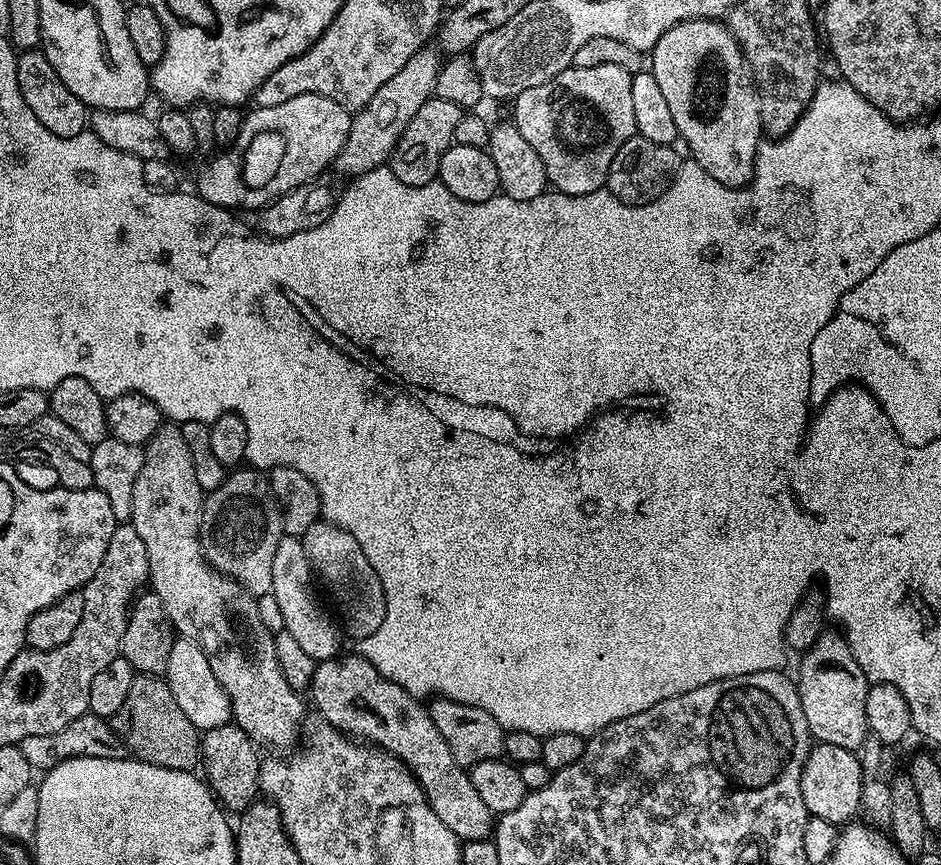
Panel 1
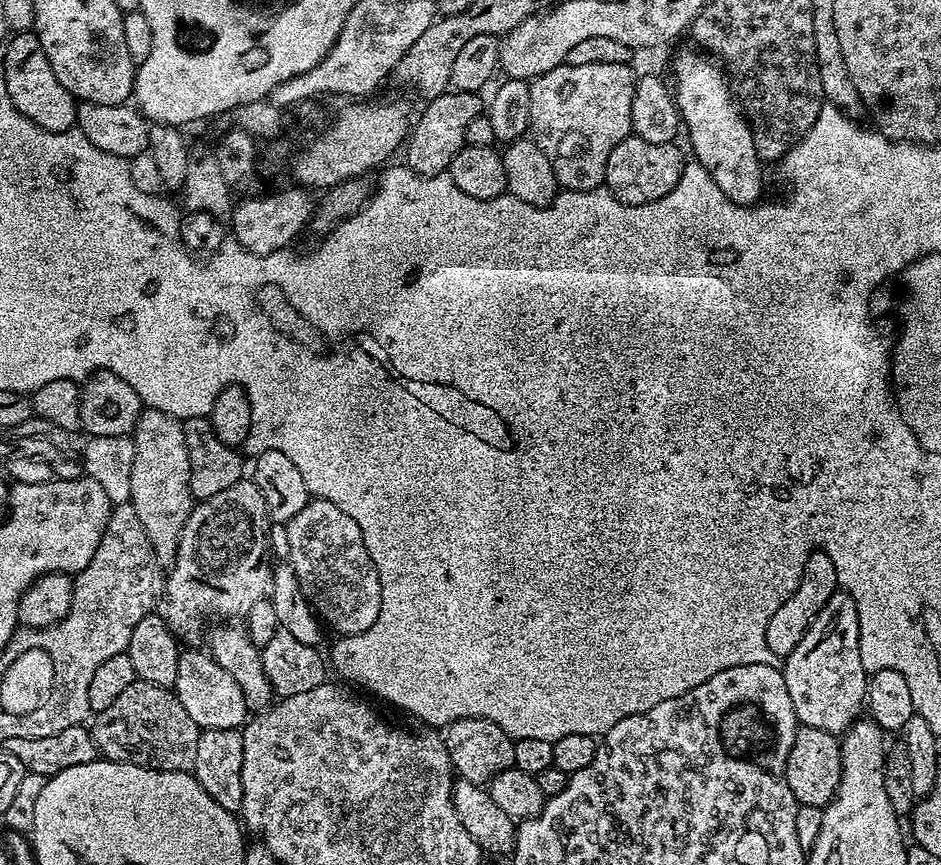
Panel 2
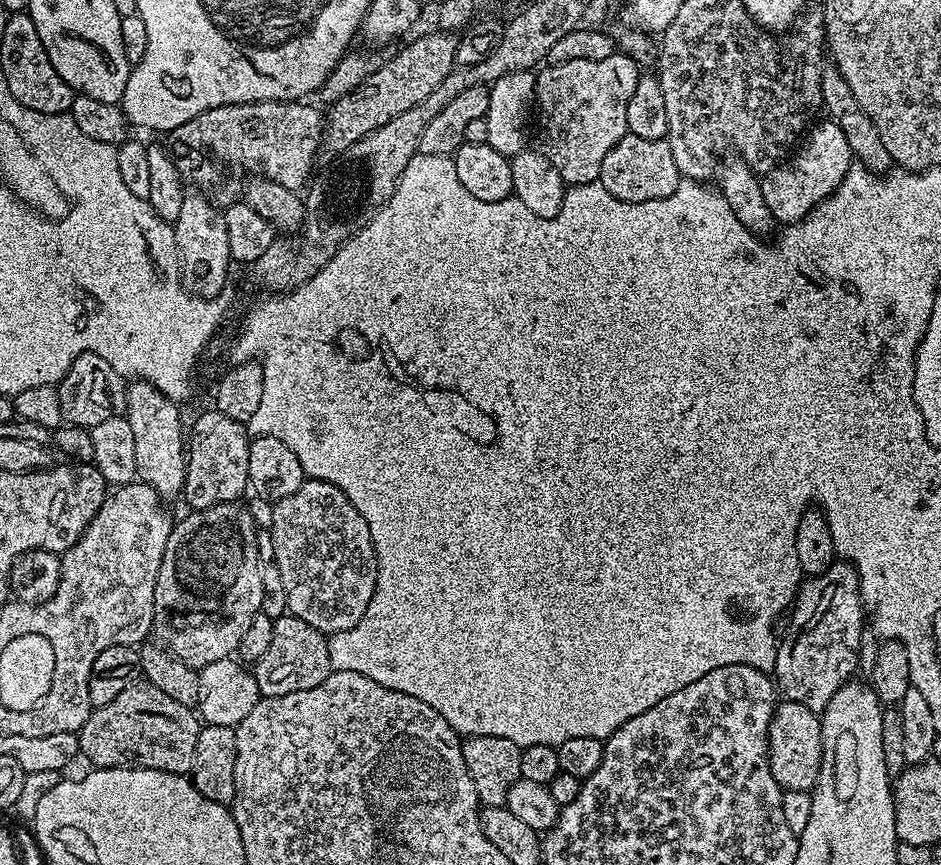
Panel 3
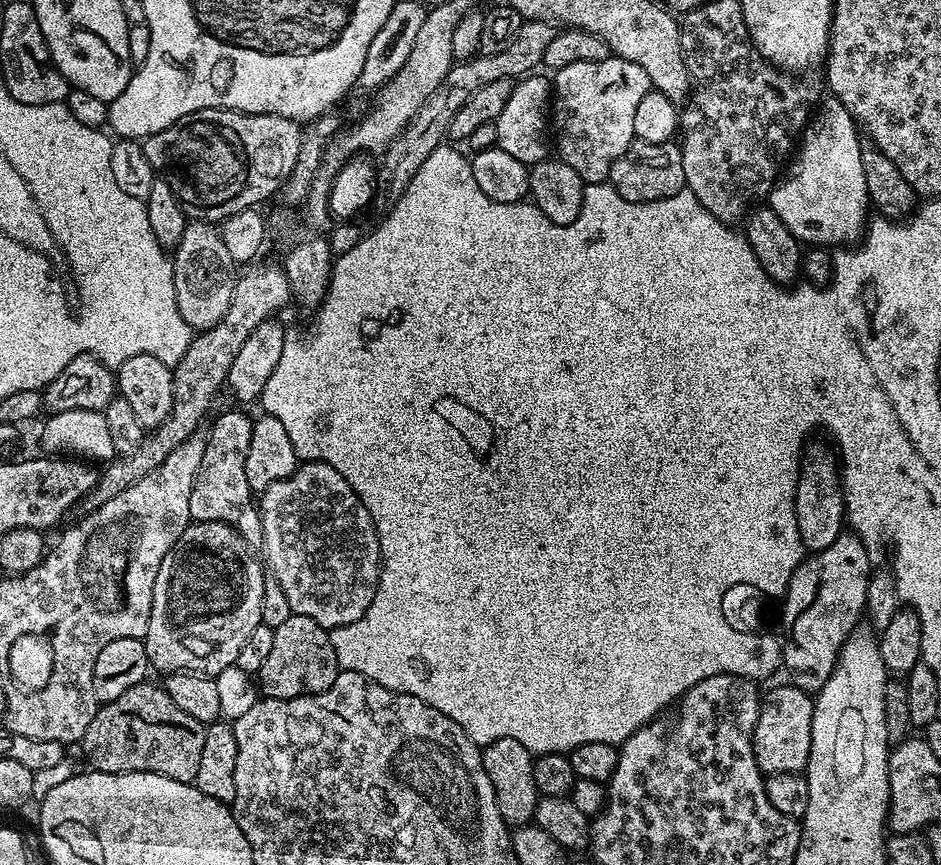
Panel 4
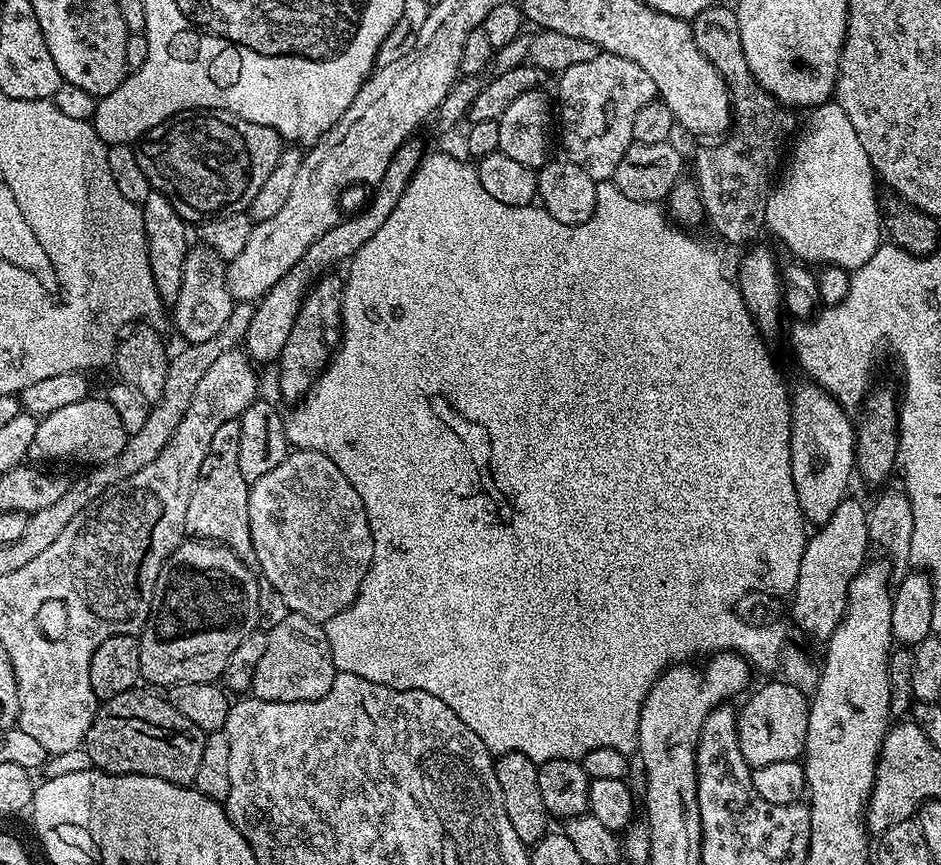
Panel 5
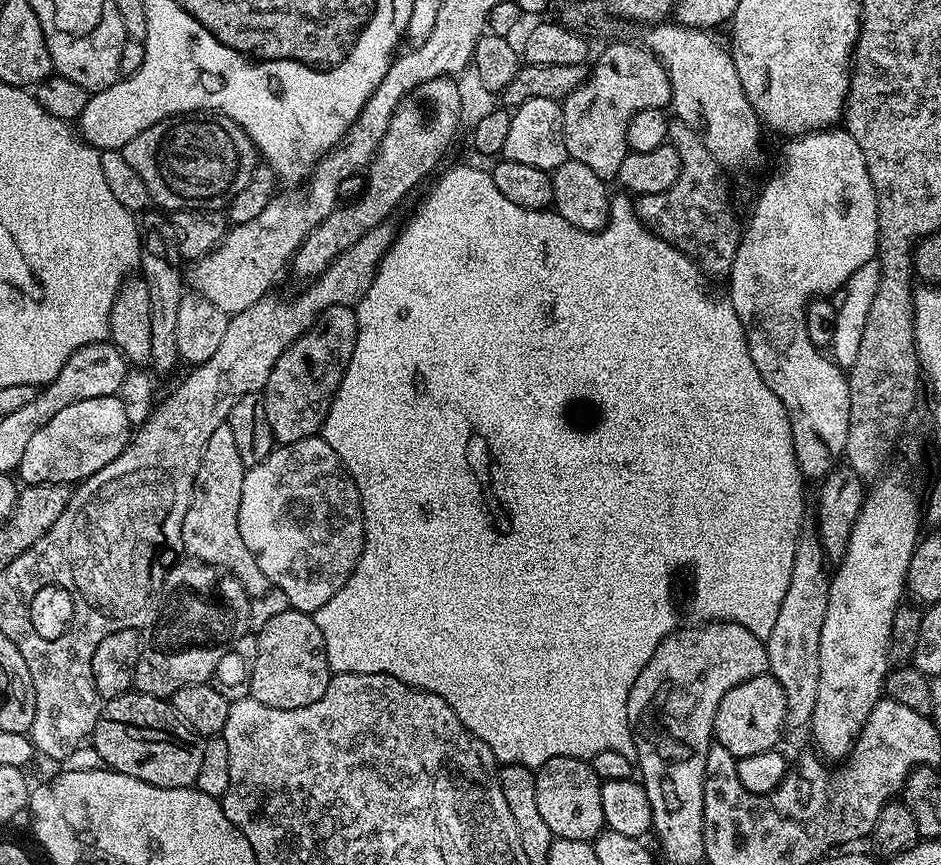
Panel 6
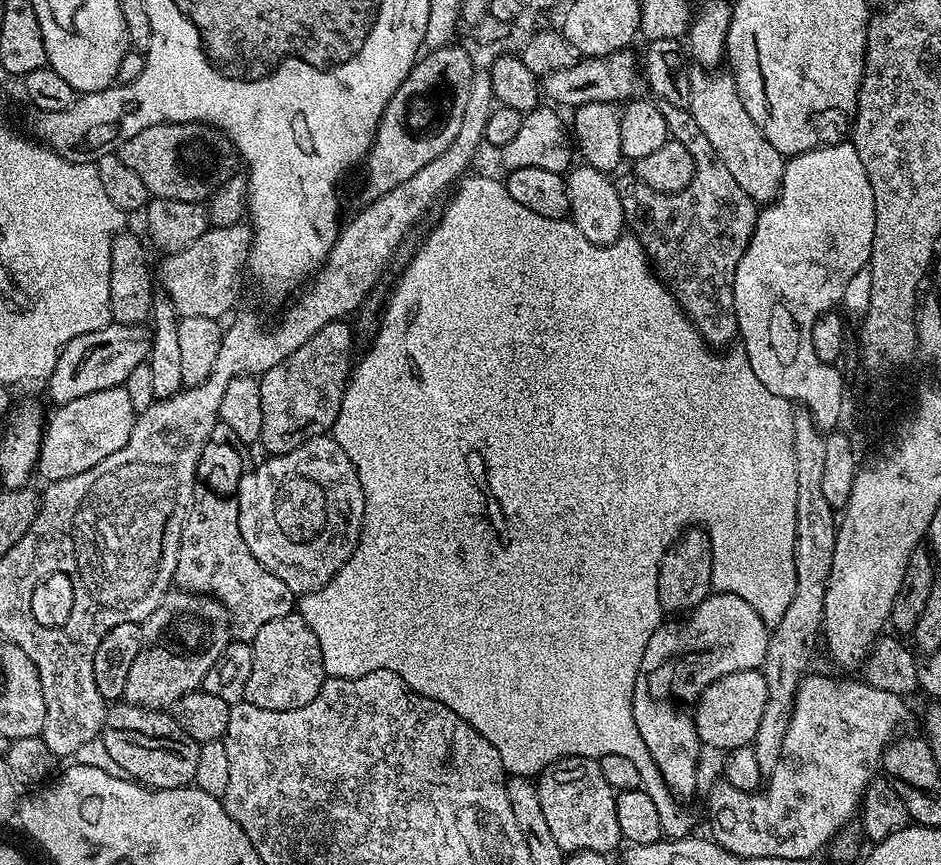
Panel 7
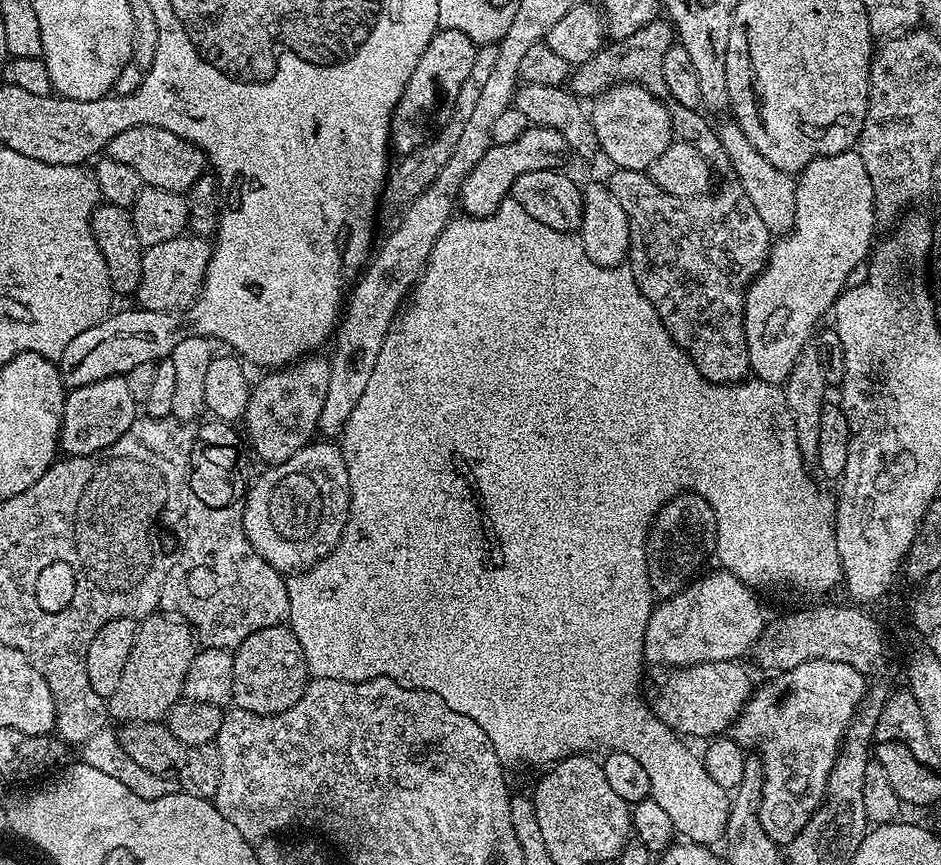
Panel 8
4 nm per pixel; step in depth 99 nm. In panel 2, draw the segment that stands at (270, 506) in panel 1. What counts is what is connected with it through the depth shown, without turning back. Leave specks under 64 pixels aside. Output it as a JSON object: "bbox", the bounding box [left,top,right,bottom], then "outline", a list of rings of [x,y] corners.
{"bbox":[166,478,274,641],"outline":[[[242,478],[234,482],[234,486],[222,490],[222,494],[193,503],[190,518],[186,518],[186,526],[180,535],[176,557],[166,572],[166,619],[173,636],[181,641],[196,640],[203,634],[208,616],[247,617],[250,606],[269,595],[274,569],[271,563],[268,565],[269,525],[266,498],[262,498],[262,490],[258,490],[252,478]]]}

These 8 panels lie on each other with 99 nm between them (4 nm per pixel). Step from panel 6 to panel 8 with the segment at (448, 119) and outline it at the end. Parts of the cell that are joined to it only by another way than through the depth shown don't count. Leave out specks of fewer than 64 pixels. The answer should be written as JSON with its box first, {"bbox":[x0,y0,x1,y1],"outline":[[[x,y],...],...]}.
{"bbox":[390,28,478,153],"outline":[[[442,28],[433,34],[426,50],[422,50],[422,58],[418,58],[418,66],[414,66],[414,74],[410,74],[410,82],[406,82],[392,115],[390,144],[395,151],[397,148],[397,153],[413,152],[443,128],[454,110],[458,90],[462,90],[466,78],[470,78],[470,70],[474,70],[477,51],[478,45],[466,38],[462,30]]]}

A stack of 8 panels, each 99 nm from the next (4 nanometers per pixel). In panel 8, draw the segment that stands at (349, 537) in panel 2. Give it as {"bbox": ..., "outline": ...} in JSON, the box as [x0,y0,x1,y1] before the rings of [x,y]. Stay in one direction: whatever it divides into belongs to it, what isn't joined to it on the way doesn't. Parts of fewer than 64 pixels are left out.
{"bbox":[244,442,352,574],"outline":[[[313,442],[307,444],[305,448],[302,450],[298,450],[298,454],[294,454],[290,458],[286,458],[286,462],[282,462],[281,464],[277,464],[275,466],[268,466],[263,469],[264,473],[261,474],[260,477],[257,478],[256,481],[251,481],[250,487],[247,489],[245,498],[244,498],[244,529],[246,530],[246,538],[250,538],[250,542],[254,546],[254,550],[258,555],[260,555],[263,560],[266,562],[270,562],[270,566],[274,566],[274,570],[278,570],[282,574],[295,574],[298,572],[303,572],[309,568],[313,568],[316,563],[319,562],[322,558],[326,558],[329,556],[334,550],[334,546],[336,543],[342,538],[342,530],[346,526],[346,522],[348,521],[348,515],[350,514],[350,498],[352,495],[350,494],[350,478],[348,477],[348,471],[346,470],[346,458],[344,457],[344,449],[341,447],[339,443],[336,442],[320,442],[324,444],[319,444],[319,442]]]}

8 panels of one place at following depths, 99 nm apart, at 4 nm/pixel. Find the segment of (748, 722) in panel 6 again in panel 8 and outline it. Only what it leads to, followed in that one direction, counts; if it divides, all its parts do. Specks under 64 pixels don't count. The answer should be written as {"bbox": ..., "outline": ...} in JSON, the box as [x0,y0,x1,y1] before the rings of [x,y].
{"bbox":[650,660,754,738],"outline":[[[723,660],[713,664],[690,664],[686,668],[669,671],[664,685],[650,700],[651,712],[673,733],[684,738],[715,738],[727,733],[754,691],[754,683],[742,665],[735,660]]]}

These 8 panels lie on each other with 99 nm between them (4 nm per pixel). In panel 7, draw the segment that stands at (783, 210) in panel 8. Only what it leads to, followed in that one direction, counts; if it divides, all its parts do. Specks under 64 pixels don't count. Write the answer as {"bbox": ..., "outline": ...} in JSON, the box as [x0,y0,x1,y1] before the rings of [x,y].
{"bbox":[687,70,786,206],"outline":[[[696,70],[690,78],[690,98],[687,109],[694,122],[705,132],[710,146],[714,146],[718,158],[730,169],[730,174],[750,194],[750,198],[758,206],[767,206],[780,194],[782,174],[786,158],[754,126],[754,118],[746,114],[746,106],[742,106],[742,98],[738,98],[736,81],[731,75],[720,70]]]}

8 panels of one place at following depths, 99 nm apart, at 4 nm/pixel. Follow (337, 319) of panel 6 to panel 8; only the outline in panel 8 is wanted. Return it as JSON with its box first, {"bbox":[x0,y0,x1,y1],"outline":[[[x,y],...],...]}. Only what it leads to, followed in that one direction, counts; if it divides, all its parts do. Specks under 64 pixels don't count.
{"bbox":[242,354,330,465],"outline":[[[308,354],[283,368],[269,371],[257,384],[255,381],[251,385],[252,393],[242,424],[248,427],[247,443],[251,451],[252,448],[256,451],[261,465],[286,462],[286,458],[313,443],[318,432],[318,418],[322,418],[322,406],[326,402],[326,386],[330,386],[330,363],[320,354]]]}

